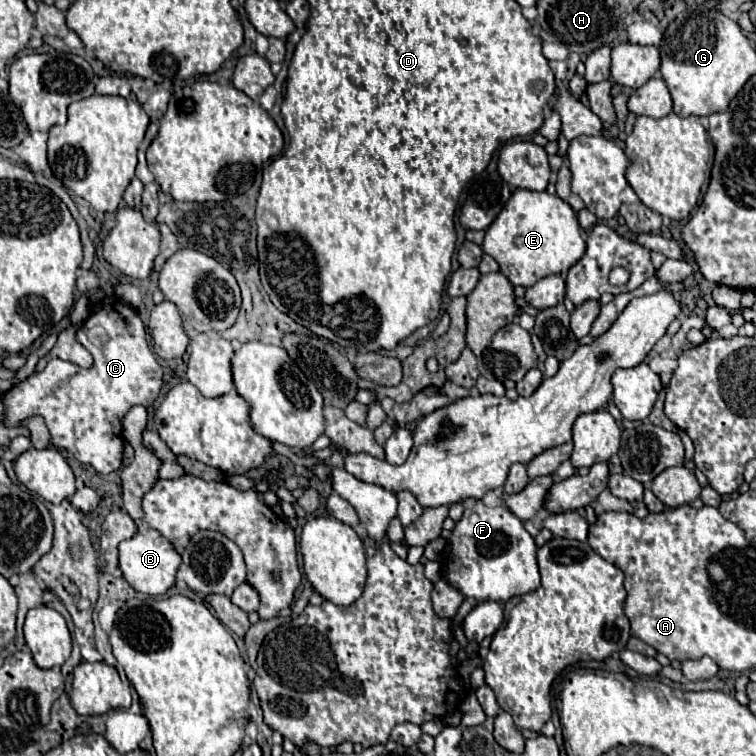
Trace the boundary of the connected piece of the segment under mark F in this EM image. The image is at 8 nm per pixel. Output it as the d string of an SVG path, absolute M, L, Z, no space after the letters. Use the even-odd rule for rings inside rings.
M476 500L472 508L464 510L464 516L454 526L448 542L450 554L446 560L446 580L466 598L476 602L506 602L512 596L538 590L540 572L536 562L536 542L524 528L522 520L514 518L506 506L490 508L482 500Z

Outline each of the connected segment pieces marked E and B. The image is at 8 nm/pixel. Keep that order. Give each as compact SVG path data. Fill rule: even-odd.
M514 190L504 210L486 230L482 250L490 254L512 286L534 286L548 274L566 274L586 252L578 216L562 198L534 190Z
M152 528L136 532L134 538L120 542L120 570L128 580L128 584L138 592L144 592L150 596L166 594L166 590L176 580L176 570L180 562L182 562L180 554L174 550L174 546L170 546L170 542L162 534L158 534L158 530L152 530Z

